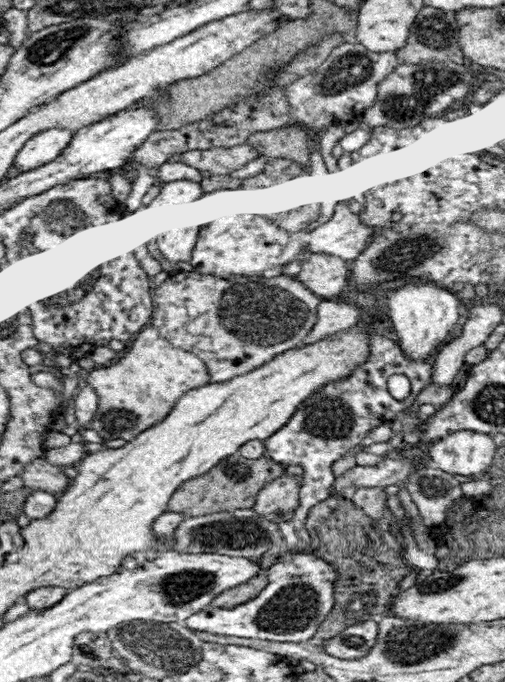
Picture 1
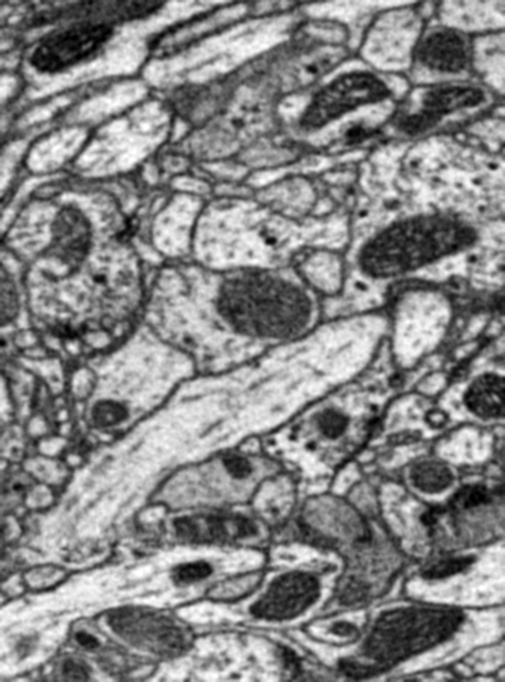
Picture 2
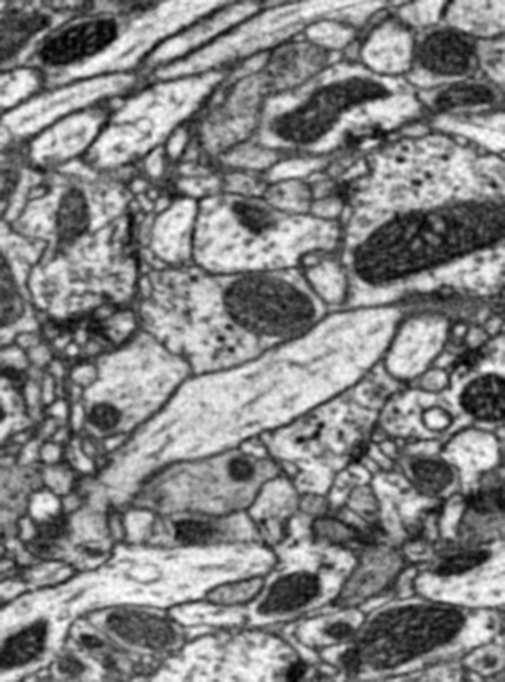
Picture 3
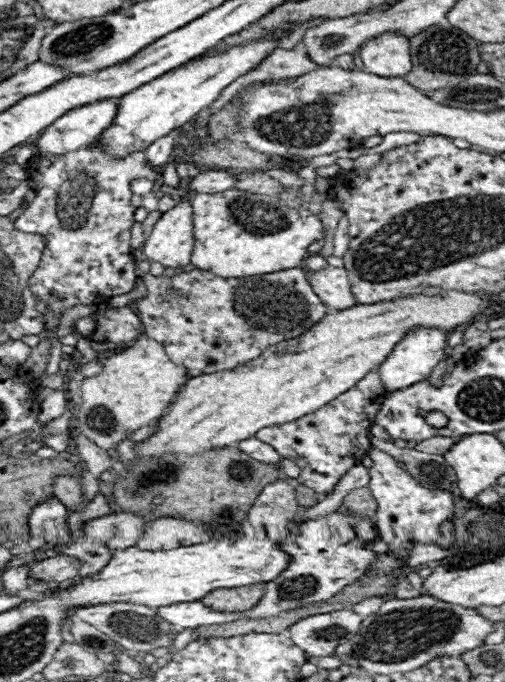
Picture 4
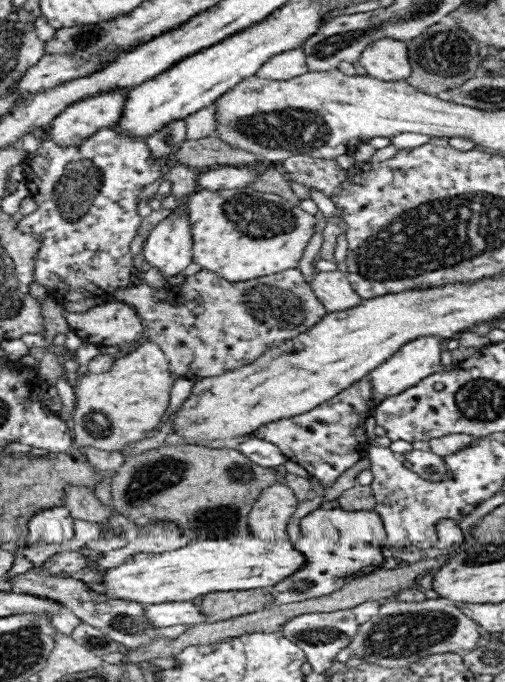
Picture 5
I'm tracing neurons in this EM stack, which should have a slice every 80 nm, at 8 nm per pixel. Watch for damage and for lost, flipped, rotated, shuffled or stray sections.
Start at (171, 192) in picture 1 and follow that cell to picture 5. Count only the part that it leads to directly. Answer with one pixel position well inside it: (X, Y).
(170, 248)

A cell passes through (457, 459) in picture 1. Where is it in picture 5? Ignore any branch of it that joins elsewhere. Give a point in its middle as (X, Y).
(410, 507)

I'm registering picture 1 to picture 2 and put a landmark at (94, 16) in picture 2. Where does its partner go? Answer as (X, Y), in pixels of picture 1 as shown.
(91, 9)

